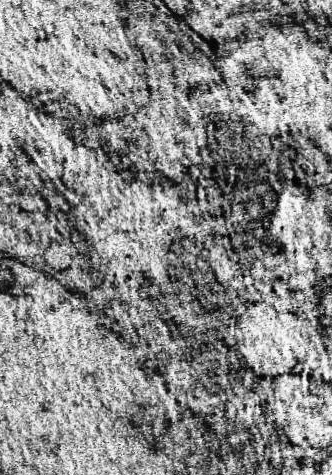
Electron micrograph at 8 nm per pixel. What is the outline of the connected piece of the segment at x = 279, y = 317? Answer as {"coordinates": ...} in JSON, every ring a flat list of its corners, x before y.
{"coordinates":[[256,301,244,307,242,315,236,323,236,339,240,345,240,353,248,367,262,377,276,377,282,373,292,371,292,367,304,359,308,339,300,329,300,323,294,313,282,311,272,303]]}

